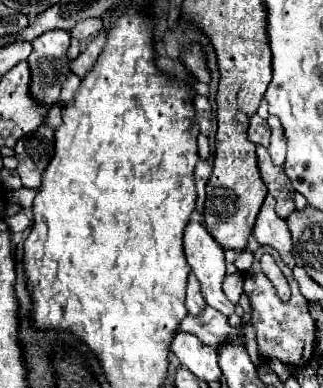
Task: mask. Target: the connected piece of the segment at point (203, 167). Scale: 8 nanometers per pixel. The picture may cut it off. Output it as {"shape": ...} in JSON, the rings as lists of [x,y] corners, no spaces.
{"shape":[[[199,159],[195,167],[195,185],[197,185],[197,211],[203,217],[203,205],[205,205],[205,183],[211,175],[211,165],[209,161]]]}

